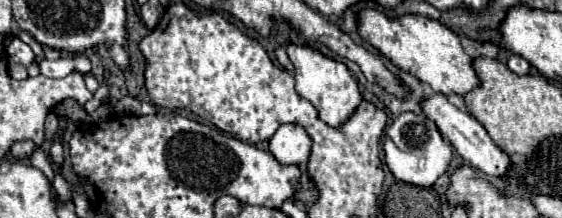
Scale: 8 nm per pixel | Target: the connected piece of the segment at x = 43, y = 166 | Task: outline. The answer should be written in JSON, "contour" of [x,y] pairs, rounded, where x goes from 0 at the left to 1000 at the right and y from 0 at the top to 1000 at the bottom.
{"contour":[[[60,693],[64,711],[60,720],[53,720],[53,748],[64,766],[64,775],[71,775],[89,830],[96,821],[96,775],[93,775],[93,748],[89,748],[89,729],[85,729],[85,711],[78,702],[78,693]]]}

